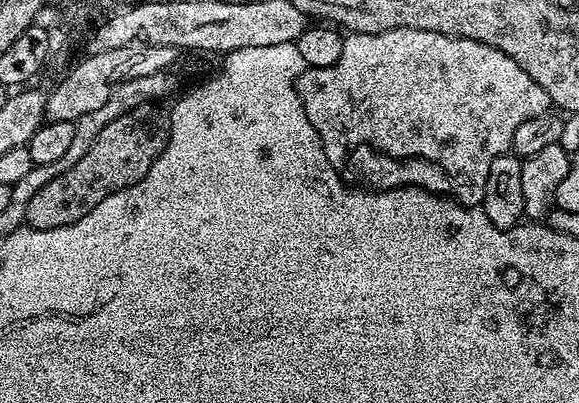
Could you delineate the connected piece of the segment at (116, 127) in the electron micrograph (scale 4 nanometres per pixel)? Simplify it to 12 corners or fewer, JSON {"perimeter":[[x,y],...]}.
{"perimeter":[[155,104],[107,124],[29,200],[26,225],[68,226],[140,185],[171,134]]}

